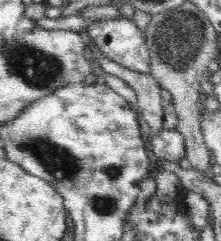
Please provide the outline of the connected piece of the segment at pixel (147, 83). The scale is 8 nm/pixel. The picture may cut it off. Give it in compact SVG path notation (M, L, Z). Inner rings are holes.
M90 45L92 57L97 60L99 67L105 73L121 78L135 90L138 97L138 108L142 117L150 125L152 133L157 134L163 129L163 103L161 104L161 90L159 83L152 74L145 74L123 68L114 60L108 59L101 51Z

